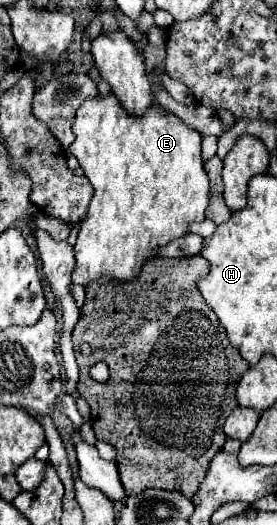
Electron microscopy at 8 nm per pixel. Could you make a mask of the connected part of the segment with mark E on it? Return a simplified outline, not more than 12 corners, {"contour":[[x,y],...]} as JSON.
{"contour":[[88,98],[74,284],[132,280],[204,220],[200,132]]}

